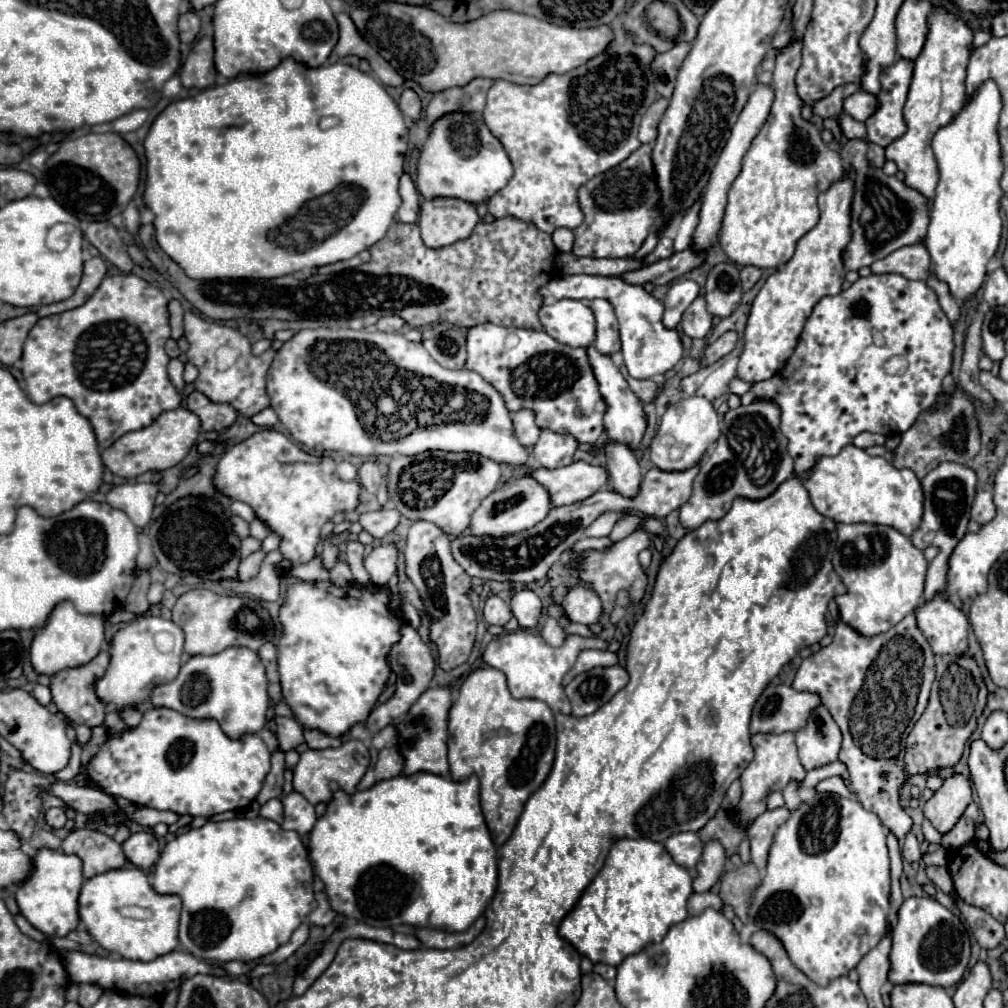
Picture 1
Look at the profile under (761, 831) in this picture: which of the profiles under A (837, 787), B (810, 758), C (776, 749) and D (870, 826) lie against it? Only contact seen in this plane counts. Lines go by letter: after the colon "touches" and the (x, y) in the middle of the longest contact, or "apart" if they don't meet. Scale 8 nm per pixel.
A: apart
B: apart
C: touches (756, 818)
D: touches (772, 841)

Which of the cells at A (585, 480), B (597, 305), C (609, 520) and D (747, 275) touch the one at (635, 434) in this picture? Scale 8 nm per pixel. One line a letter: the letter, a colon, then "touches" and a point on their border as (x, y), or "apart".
A: apart
B: touches (601, 352)
C: apart
D: apart

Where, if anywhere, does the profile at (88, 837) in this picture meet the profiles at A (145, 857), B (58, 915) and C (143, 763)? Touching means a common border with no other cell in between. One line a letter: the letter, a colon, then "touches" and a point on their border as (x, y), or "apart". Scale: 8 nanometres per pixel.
A: touches (124, 854)
B: touches (79, 858)
C: apart

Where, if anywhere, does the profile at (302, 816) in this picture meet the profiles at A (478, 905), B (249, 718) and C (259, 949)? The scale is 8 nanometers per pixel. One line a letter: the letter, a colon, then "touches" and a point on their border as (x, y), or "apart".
A: touches (313, 826)
B: apart
C: touches (291, 830)

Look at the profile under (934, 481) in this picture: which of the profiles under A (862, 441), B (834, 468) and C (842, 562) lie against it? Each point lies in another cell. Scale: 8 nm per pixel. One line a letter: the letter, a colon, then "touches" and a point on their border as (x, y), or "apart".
A: apart
B: touches (922, 507)
C: touches (924, 580)

